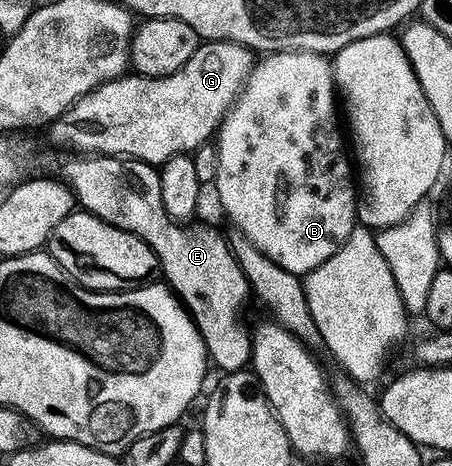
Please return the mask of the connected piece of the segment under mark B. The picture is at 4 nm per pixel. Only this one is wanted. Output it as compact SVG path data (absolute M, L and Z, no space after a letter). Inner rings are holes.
M301 50L299 52L292 52L287 55L288 62L260 62L255 63L254 69L251 74L248 75L247 83L240 95L237 98L235 105L231 106L228 109L228 114L220 122L220 128L216 131L214 135L214 145L217 152L217 174L214 181L214 189L216 188L216 194L220 197L220 206L222 209L228 213L228 218L230 221L236 225L235 229L241 234L245 234L246 237L260 249L263 254L270 256L270 260L274 260L274 264L278 264L282 268L286 268L286 272L291 274L299 274L301 276L307 276L311 270L321 266L326 260L330 260L330 256L334 256L334 252L338 252L338 248L344 243L346 239L350 236L350 232L358 224L358 186L354 181L354 166L350 161L349 155L348 158L344 155L344 142L346 146L346 138L340 135L340 126L342 130L342 122L336 119L336 110L338 114L338 91L336 89L336 80L334 77L334 66L331 61L323 54L313 54L311 50Z

